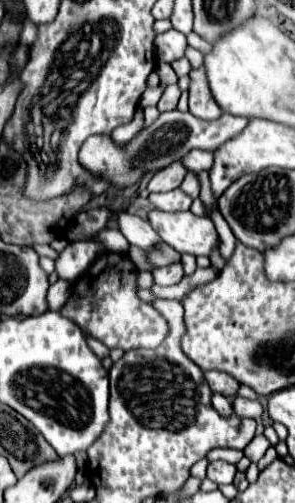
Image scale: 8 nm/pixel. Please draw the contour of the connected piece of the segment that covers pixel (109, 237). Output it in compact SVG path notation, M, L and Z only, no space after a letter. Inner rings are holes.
M105 227L105 229L101 229L97 235L93 235L91 239L101 242L110 251L125 254L129 252L129 243L119 229Z

